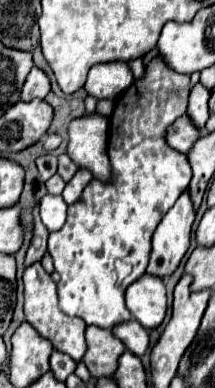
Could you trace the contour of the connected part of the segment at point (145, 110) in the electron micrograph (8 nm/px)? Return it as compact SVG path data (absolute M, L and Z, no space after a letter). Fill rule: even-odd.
M162 56L152 58L146 64L144 76L136 78L130 88L114 102L114 112L110 116L110 142L108 154L112 164L112 176L108 182L94 178L82 192L82 196L68 206L68 220L58 232L50 232L48 252L54 258L54 268L60 274L58 282L58 298L60 308L70 314L82 318L86 324L94 324L100 328L112 328L124 320L130 320L130 310L124 302L126 286L132 284L138 276L144 274L146 264L150 260L152 250L152 234L162 220L162 216L174 206L178 196L188 188L192 168L188 156L170 148L166 142L166 130L178 116L182 116L188 108L190 96L190 76L174 72ZM116 260L130 262L132 272L128 278L116 286L114 262Z

